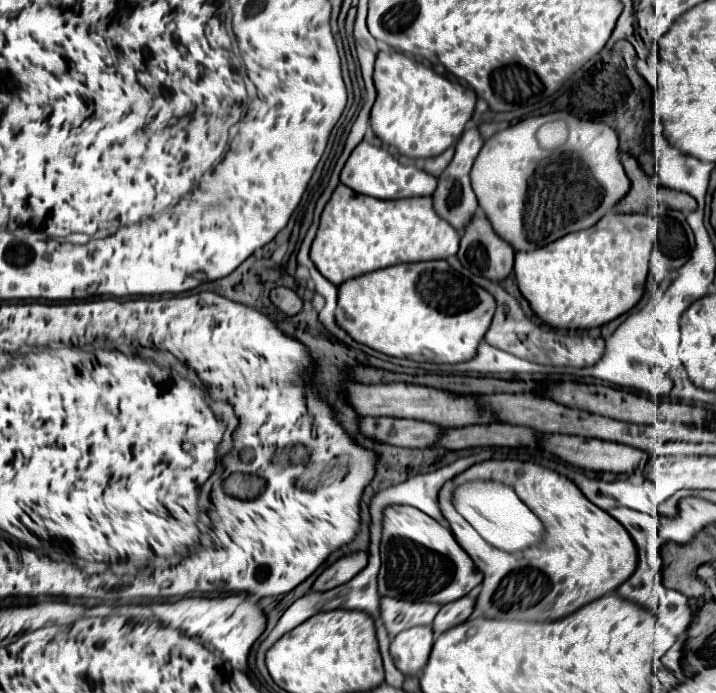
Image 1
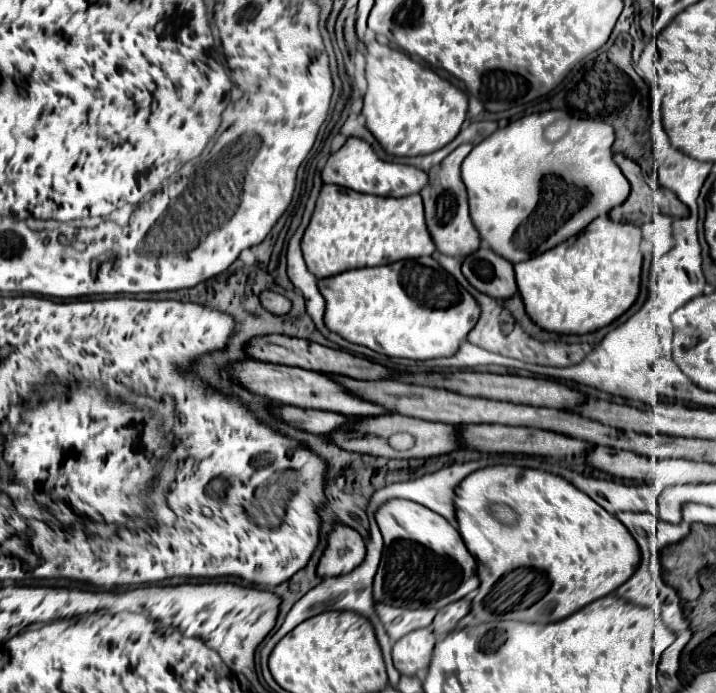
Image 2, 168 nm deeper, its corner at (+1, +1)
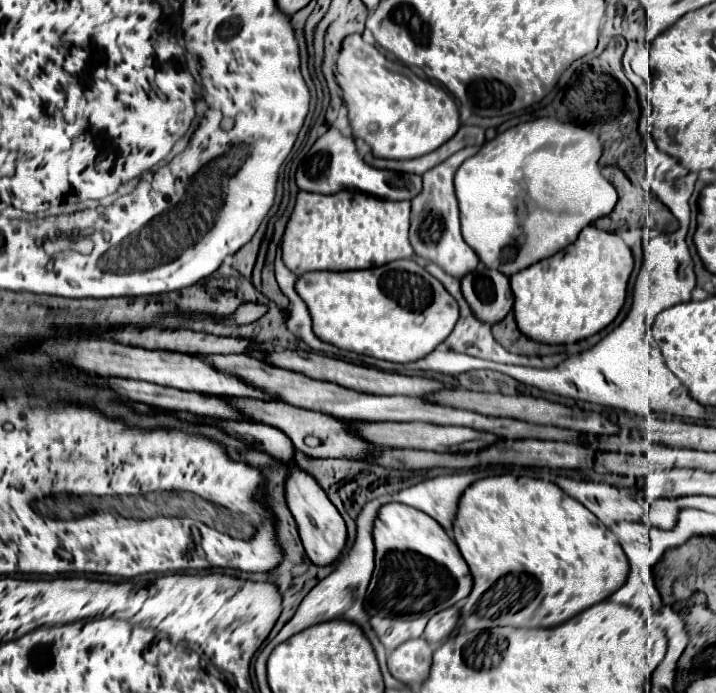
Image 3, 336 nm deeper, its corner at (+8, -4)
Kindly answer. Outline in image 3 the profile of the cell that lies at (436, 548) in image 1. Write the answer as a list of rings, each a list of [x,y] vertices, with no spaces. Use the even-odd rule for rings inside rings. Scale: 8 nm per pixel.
[[[388,503],[380,507],[378,517],[374,521],[374,543],[376,543],[376,569],[366,591],[364,607],[368,615],[380,617],[414,617],[414,615],[428,615],[432,617],[436,611],[444,611],[464,599],[472,589],[472,577],[468,563],[464,561],[456,543],[446,535],[440,523],[436,523],[430,515],[402,505],[402,503]]]

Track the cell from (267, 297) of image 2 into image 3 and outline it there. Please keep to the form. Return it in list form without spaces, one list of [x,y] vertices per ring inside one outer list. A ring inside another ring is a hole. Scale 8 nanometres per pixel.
[[[242,303],[238,307],[238,311],[234,313],[234,321],[238,325],[246,325],[246,323],[254,323],[258,321],[260,317],[264,317],[268,311],[266,305],[260,305],[260,303]]]

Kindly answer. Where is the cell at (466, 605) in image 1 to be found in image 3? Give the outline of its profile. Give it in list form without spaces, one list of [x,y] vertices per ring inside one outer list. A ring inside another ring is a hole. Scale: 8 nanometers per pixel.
[[[458,605],[448,607],[448,609],[436,613],[436,615],[428,621],[428,625],[426,625],[424,639],[430,641],[430,643],[432,643],[432,641],[442,641],[444,637],[448,637],[448,635],[454,631],[458,617],[460,617],[460,607],[458,607]]]

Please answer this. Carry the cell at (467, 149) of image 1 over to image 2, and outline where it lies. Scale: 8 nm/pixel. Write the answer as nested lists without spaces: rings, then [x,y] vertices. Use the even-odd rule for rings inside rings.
[[[461,144],[457,150],[453,150],[439,166],[433,166],[429,170],[429,184],[421,190],[425,206],[425,224],[435,242],[435,248],[441,254],[451,254],[457,258],[465,258],[467,254],[471,254],[471,250],[477,250],[481,246],[479,232],[475,230],[469,218],[467,190],[461,180],[461,162],[471,150],[473,144]]]

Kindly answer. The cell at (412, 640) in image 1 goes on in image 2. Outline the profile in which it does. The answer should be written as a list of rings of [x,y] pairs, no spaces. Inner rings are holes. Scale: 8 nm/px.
[[[421,628],[409,632],[407,636],[403,636],[393,644],[393,664],[401,674],[415,676],[427,670],[435,648],[435,634],[433,634],[433,644],[431,644],[431,634],[433,630]]]

